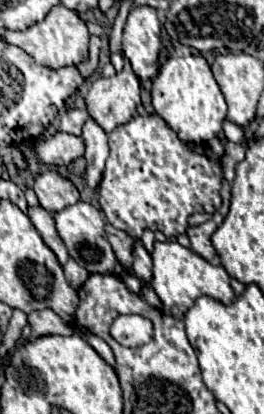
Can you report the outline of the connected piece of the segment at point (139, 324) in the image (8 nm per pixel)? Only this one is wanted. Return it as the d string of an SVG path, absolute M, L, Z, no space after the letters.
M138 314L118 316L110 326L110 336L122 346L136 348L152 338L152 322Z

